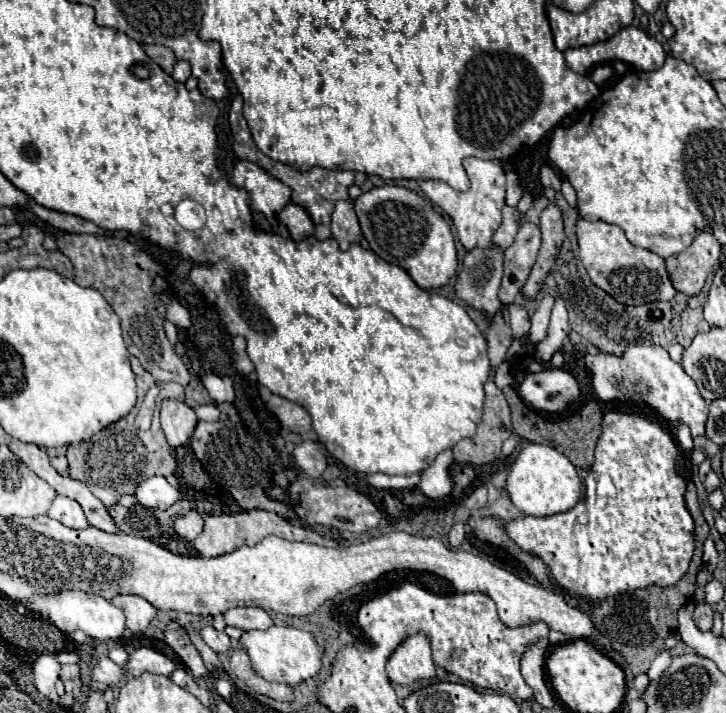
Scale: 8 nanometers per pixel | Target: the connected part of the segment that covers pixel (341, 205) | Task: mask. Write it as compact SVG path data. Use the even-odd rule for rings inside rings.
M340 200L336 204L332 214L332 236L338 240L342 250L350 248L352 242L362 240L362 230L352 200Z

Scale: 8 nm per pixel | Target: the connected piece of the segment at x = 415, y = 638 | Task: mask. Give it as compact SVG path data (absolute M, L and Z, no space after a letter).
M422 632L404 638L392 652L386 672L396 684L412 684L418 678L434 678L430 638Z

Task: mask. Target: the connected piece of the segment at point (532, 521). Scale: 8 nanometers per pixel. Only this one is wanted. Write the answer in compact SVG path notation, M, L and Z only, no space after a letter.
M610 410L602 416L602 436L596 442L596 450L594 450L594 466L590 468L588 476L586 476L586 496L582 500L582 504L576 504L572 510L562 512L562 514L552 514L552 516L544 516L544 518L536 518L536 516L526 516L514 522L506 524L506 532L508 536L526 552L536 554L538 558L544 560L544 564L552 570L554 580L566 588L572 594L580 594L580 596L588 596L588 598L608 598L608 596L616 596L628 590L638 590L638 588L648 588L648 586L672 586L676 584L688 570L688 564L692 560L692 552L694 552L694 520L686 508L684 502L684 492L686 492L686 480L678 474L676 470L676 460L680 456L680 446L676 444L676 440L672 438L672 434L668 430L664 430L658 422L646 418L640 412L616 412Z

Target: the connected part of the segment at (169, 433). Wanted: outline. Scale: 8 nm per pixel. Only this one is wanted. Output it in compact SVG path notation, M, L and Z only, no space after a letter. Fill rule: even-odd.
M174 398L162 400L160 424L162 424L162 432L166 436L166 442L172 448L188 444L188 438L194 432L196 422L198 422L198 418L188 404L174 400Z

